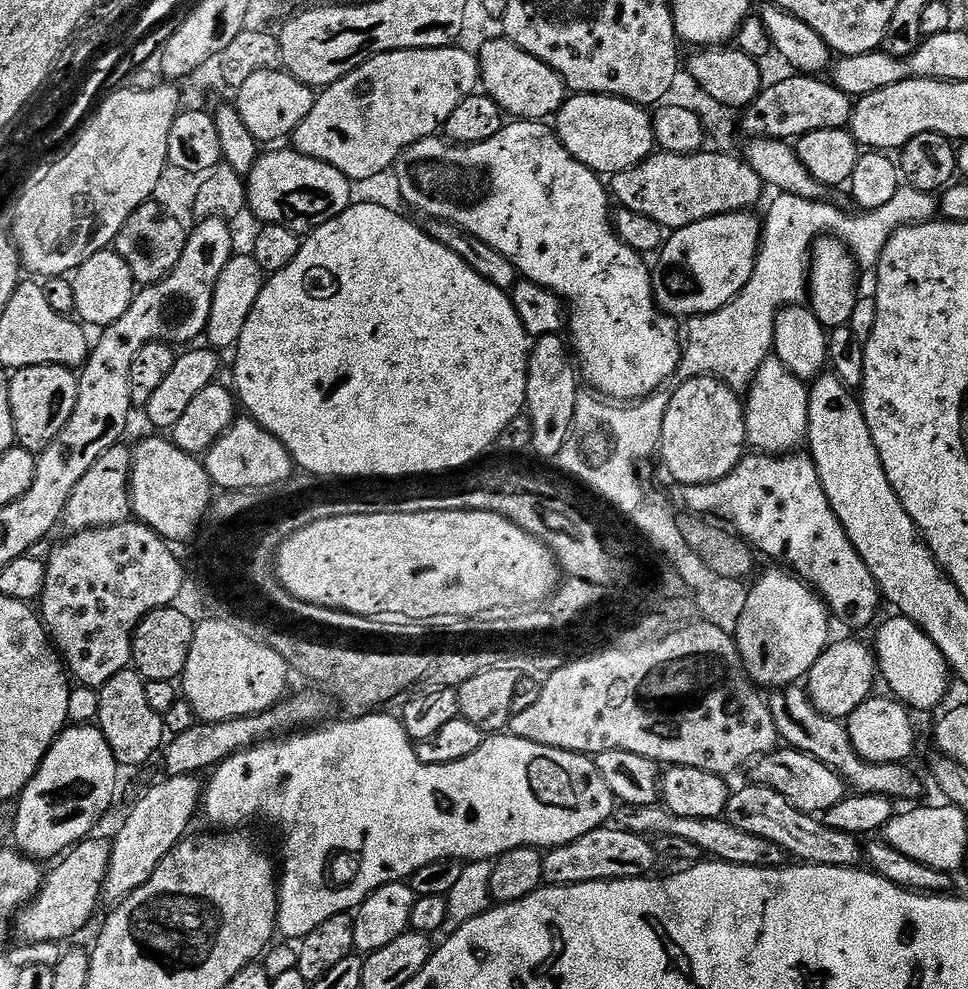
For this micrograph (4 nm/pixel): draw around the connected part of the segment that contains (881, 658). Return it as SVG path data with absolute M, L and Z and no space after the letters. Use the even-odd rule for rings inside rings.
M892 614L876 632L874 655L879 675L888 683L887 691L901 704L919 713L928 712L943 702L948 692L948 676L950 680L948 659L910 618Z

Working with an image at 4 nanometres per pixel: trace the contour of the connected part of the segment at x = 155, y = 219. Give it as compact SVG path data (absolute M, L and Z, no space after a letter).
M153 202L138 206L130 218L126 218L126 226L116 236L114 251L130 266L130 274L137 285L147 286L165 280L178 266L178 258L182 258L182 250L188 241L189 229L178 222L174 214L170 214L162 205Z

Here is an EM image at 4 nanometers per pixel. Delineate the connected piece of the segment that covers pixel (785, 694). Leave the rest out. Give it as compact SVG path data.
M787 686L773 691L770 696L772 717L776 723L779 739L789 748L810 754L818 758L830 770L834 770L844 779L845 785L853 793L862 796L886 796L900 800L916 802L920 796L920 784L914 773L903 763L870 764L852 749L845 721L831 720L816 709L804 686Z

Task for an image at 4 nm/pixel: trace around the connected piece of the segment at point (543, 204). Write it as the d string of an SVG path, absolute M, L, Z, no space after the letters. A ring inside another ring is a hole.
M517 119L515 122L505 123L504 129L498 134L494 134L494 138L486 138L486 142L463 146L453 146L447 139L441 138L439 135L428 136L425 140L414 142L414 146L410 146L401 154L400 159L394 165L395 172L396 184L400 187L400 196L410 207L425 212L425 217L433 220L447 220L454 223L462 231L469 232L474 238L486 242L486 246L494 246L494 250L498 250L498 254L506 254L506 258L510 258L510 262L514 262L517 273L523 279L550 289L564 301L566 328L569 333L572 331L570 344L574 349L575 359L578 361L579 375L589 389L612 402L635 402L661 391L665 387L664 383L671 376L677 375L682 355L682 332L681 329L680 332L676 329L677 321L668 313L662 312L652 296L652 274L649 265L644 265L647 264L645 257L630 250L630 246L626 246L626 242L617 238L616 227L612 224L614 208L610 203L610 192L605 181L597 173L582 166L582 162L578 162L578 158L574 158L570 154L570 150L566 150L562 146L555 131L547 123Z

